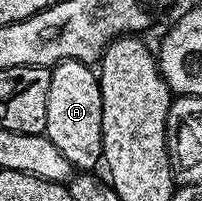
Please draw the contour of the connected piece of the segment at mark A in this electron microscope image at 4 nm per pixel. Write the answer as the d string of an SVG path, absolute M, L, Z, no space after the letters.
M62 61L50 69L46 138L78 171L94 171L102 161L102 87L100 77L84 61Z

